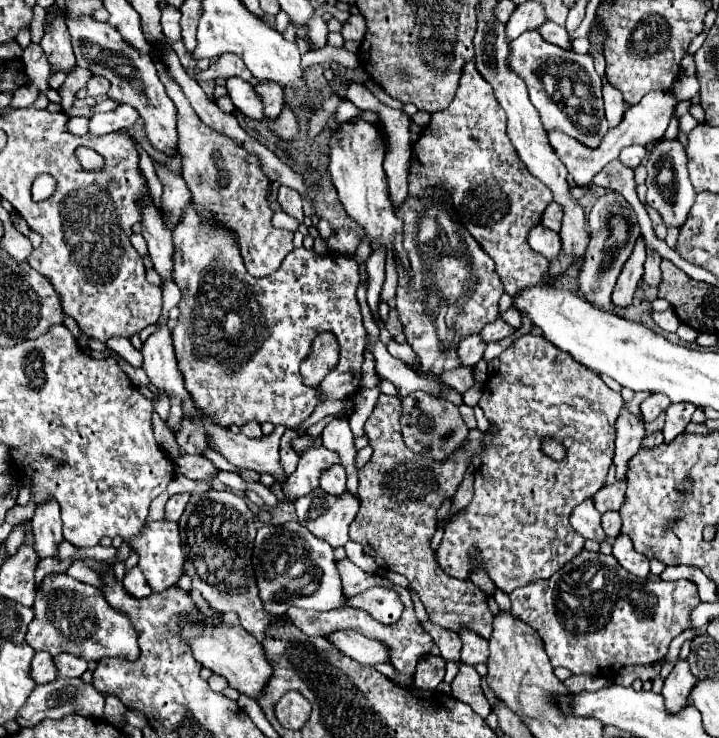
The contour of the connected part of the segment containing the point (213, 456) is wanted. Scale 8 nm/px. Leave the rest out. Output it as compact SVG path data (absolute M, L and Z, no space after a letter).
M207 449L204 456L207 457L220 471L229 471L240 474L239 469L236 466L232 465L222 455L213 449Z

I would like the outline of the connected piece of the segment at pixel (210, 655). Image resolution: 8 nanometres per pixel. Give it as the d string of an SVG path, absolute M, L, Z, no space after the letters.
M202 615L202 625L188 625L184 629L184 637L190 637L190 643L194 645L194 649L192 649L194 659L202 667L208 667L216 675L224 677L228 681L228 685L234 687L238 693L252 697L254 701L258 701L262 697L262 693L272 677L272 667L264 655L262 645L250 633L246 633L240 625L226 627L220 623L218 627L214 627L212 621L208 621Z

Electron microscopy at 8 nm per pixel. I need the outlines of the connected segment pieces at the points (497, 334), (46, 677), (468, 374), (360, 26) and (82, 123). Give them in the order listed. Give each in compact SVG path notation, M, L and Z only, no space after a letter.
M496 319L494 323L486 325L478 335L484 343L494 343L494 341L500 341L504 337L510 337L514 333L514 327L510 327L506 321L502 319Z
M44 651L36 653L34 659L32 659L32 665L30 665L30 677L32 677L32 681L38 683L38 685L42 685L42 683L54 681L56 675L58 673L56 673L56 667L52 663L50 653L44 653Z
M458 367L458 369L452 369L452 371L444 371L444 373L440 373L440 379L446 385L450 385L454 391L458 391L460 395L466 393L474 385L472 369L466 369L466 367Z
M352 15L344 25L342 25L342 35L344 39L354 39L354 41L362 41L366 33L366 21L362 15Z
M70 117L68 131L72 131L72 135L86 135L88 133L88 117Z

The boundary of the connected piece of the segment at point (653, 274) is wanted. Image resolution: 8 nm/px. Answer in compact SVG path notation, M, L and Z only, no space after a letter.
M648 249L646 251L648 255L646 255L646 263L644 263L644 281L648 283L648 285L654 285L654 287L658 287L658 281L660 281L660 261L662 261L662 257L656 253L656 251L652 251L652 249Z

